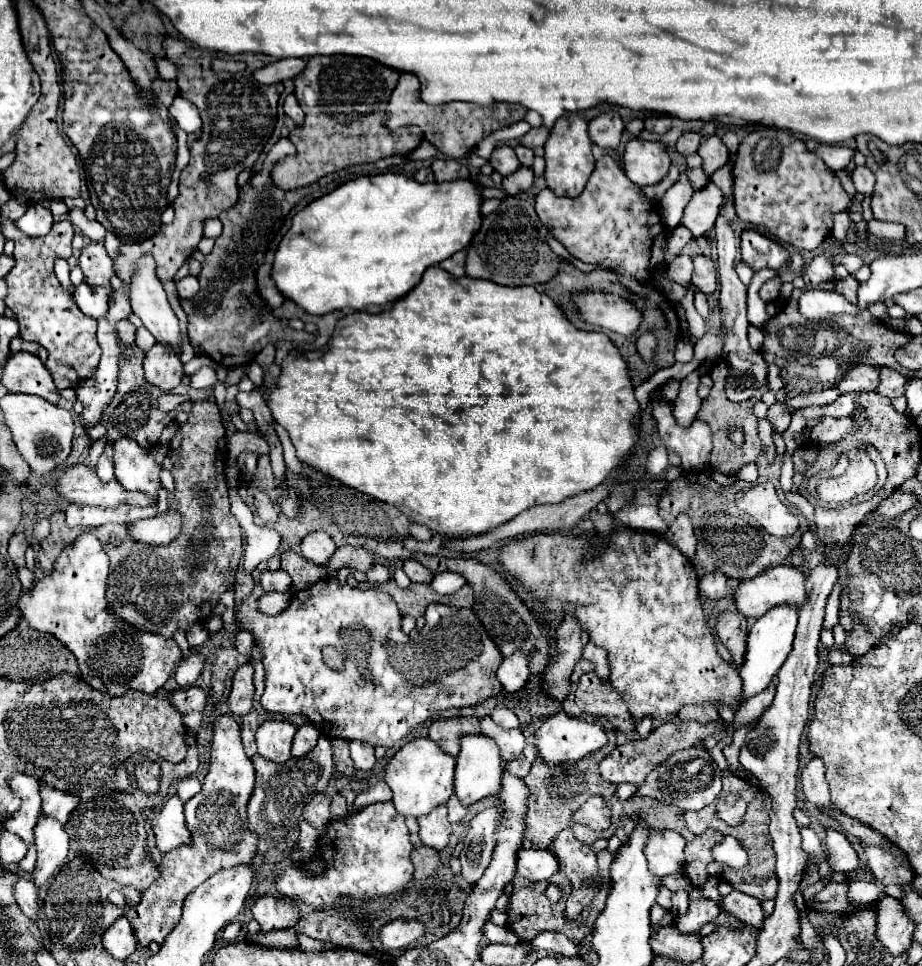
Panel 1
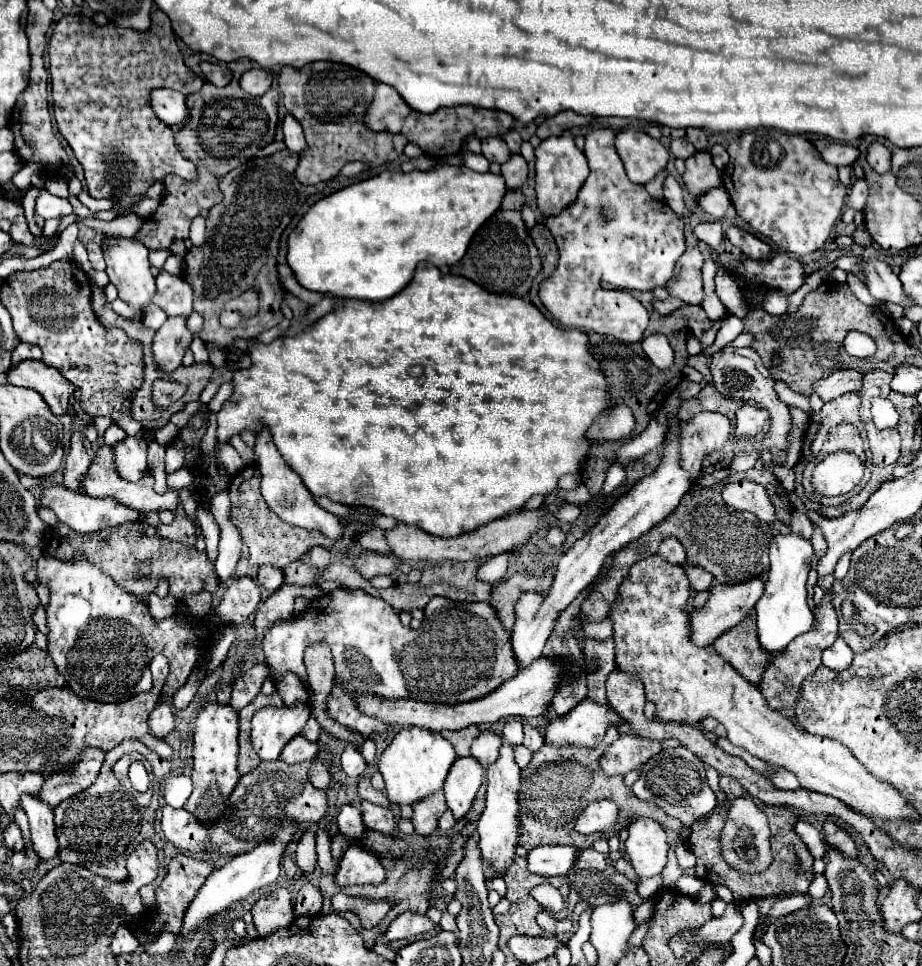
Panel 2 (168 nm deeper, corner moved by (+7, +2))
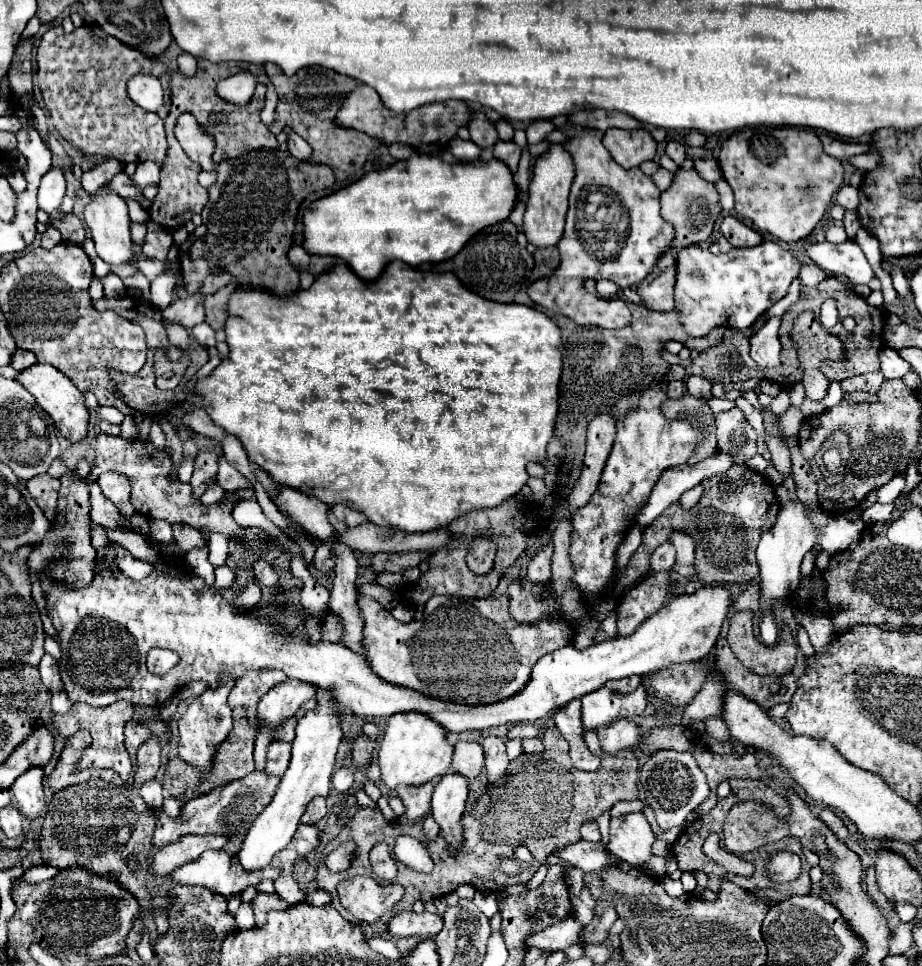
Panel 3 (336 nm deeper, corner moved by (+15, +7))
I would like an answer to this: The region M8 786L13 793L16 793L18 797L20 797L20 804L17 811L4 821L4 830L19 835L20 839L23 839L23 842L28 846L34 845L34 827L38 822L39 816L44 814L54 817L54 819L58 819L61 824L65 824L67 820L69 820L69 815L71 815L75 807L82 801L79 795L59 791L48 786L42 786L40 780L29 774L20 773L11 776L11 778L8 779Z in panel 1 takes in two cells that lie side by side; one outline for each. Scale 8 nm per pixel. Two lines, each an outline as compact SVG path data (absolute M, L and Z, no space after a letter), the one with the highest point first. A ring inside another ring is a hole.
M16 774L8 779L8 786L20 797L19 808L4 821L4 830L19 835L26 845L34 845L34 827L42 815L40 780L29 774Z
M42 785L40 786L40 797L42 800L42 814L58 819L61 824L67 823L69 815L82 801L79 795Z

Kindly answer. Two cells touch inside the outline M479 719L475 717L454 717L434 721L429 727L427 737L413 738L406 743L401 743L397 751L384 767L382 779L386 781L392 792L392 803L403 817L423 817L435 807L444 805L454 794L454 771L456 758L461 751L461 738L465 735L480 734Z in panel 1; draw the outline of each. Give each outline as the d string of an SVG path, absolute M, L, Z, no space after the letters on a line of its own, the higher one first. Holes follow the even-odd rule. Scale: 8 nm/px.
M469 716L440 719L428 727L428 738L435 741L445 753L457 758L461 751L461 738L480 734L479 725L479 719Z
M427 737L413 738L406 743L401 743L397 751L387 765L384 767L382 779L386 781L392 792L392 803L395 809L403 817L423 817L435 807L444 805L454 794L454 771L456 758L445 753L435 741Z

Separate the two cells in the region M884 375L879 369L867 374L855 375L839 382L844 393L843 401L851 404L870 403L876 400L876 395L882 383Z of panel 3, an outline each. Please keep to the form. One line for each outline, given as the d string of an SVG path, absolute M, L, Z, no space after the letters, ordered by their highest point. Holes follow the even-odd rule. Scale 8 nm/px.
M879 369L875 372L868 372L867 374L855 375L851 378L846 378L839 382L842 384L841 388L845 394L856 392L869 392L869 394L877 394L882 383L885 382L884 375Z
M861 391L856 393L845 394L843 397L843 401L848 401L851 404L862 404L862 403L870 403L876 400L876 396L874 394L869 394L869 392Z

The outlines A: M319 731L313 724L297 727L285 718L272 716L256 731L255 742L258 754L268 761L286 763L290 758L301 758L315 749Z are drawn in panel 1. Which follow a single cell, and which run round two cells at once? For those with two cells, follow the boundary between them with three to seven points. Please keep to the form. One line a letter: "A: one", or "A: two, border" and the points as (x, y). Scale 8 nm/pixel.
A: two, border (298, 727), (292, 738), (290, 751), (292, 757)

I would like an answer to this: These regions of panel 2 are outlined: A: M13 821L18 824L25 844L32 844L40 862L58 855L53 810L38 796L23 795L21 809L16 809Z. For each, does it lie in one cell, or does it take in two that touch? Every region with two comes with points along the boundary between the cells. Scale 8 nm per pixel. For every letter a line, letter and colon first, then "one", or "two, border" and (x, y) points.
A: two, border (21, 807), (27, 818), (31, 842)

